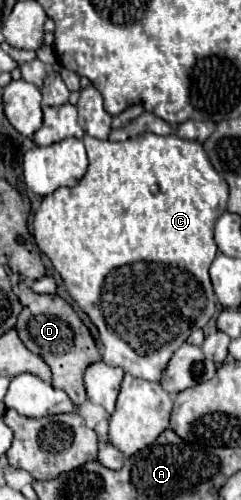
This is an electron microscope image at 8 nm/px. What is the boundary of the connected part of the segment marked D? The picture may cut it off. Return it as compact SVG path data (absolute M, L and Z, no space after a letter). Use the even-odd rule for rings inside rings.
M20 281L20 303L22 311L16 321L16 331L22 343L28 351L40 355L50 365L54 377L52 385L66 391L76 405L82 405L86 401L86 389L82 381L84 369L100 359L88 327L80 321L76 311L68 303L64 303L56 295L38 295L24 281Z

